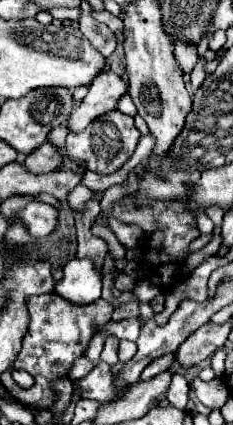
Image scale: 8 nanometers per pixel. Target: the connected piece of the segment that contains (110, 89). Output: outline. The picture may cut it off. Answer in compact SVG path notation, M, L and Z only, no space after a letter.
M101 72L95 76L87 96L73 108L69 116L69 132L81 132L85 130L93 118L115 110L117 100L127 92L127 84L121 76L113 72Z

